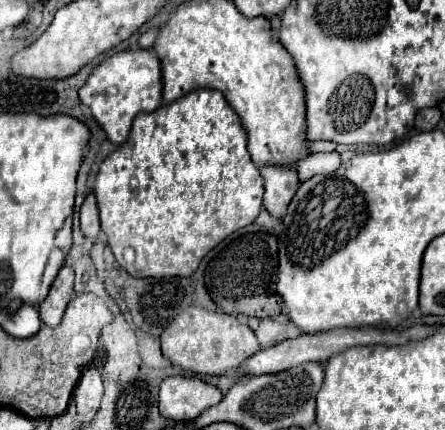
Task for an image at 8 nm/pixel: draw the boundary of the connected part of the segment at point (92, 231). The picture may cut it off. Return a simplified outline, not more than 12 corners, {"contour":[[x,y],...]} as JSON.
{"contour":[[87,193],[81,205],[81,231],[97,239],[99,211],[95,195]]}

